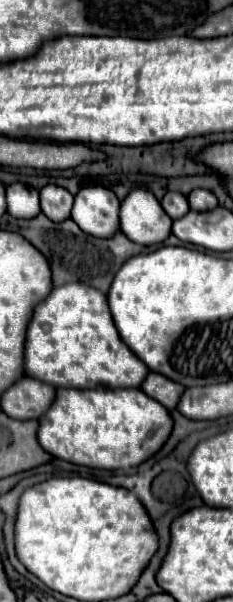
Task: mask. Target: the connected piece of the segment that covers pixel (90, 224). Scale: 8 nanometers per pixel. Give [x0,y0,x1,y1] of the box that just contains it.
[71,186,119,238]

